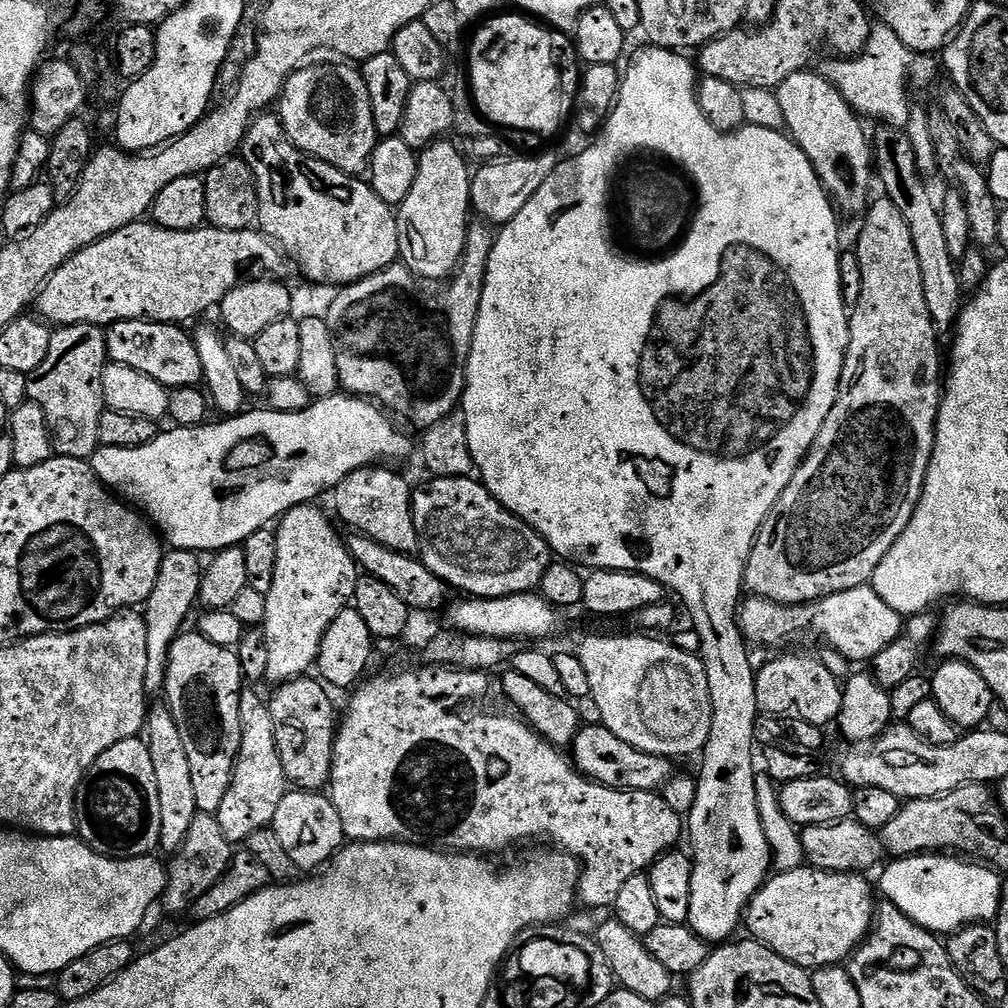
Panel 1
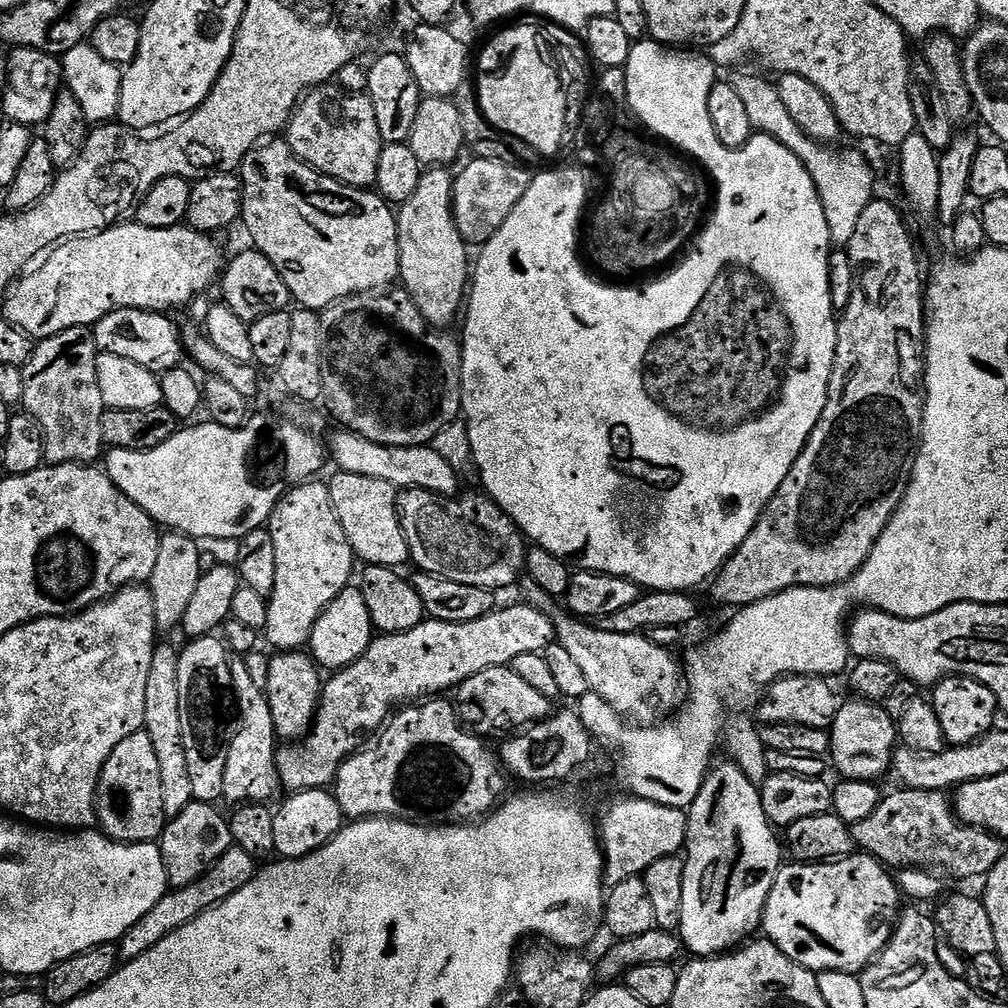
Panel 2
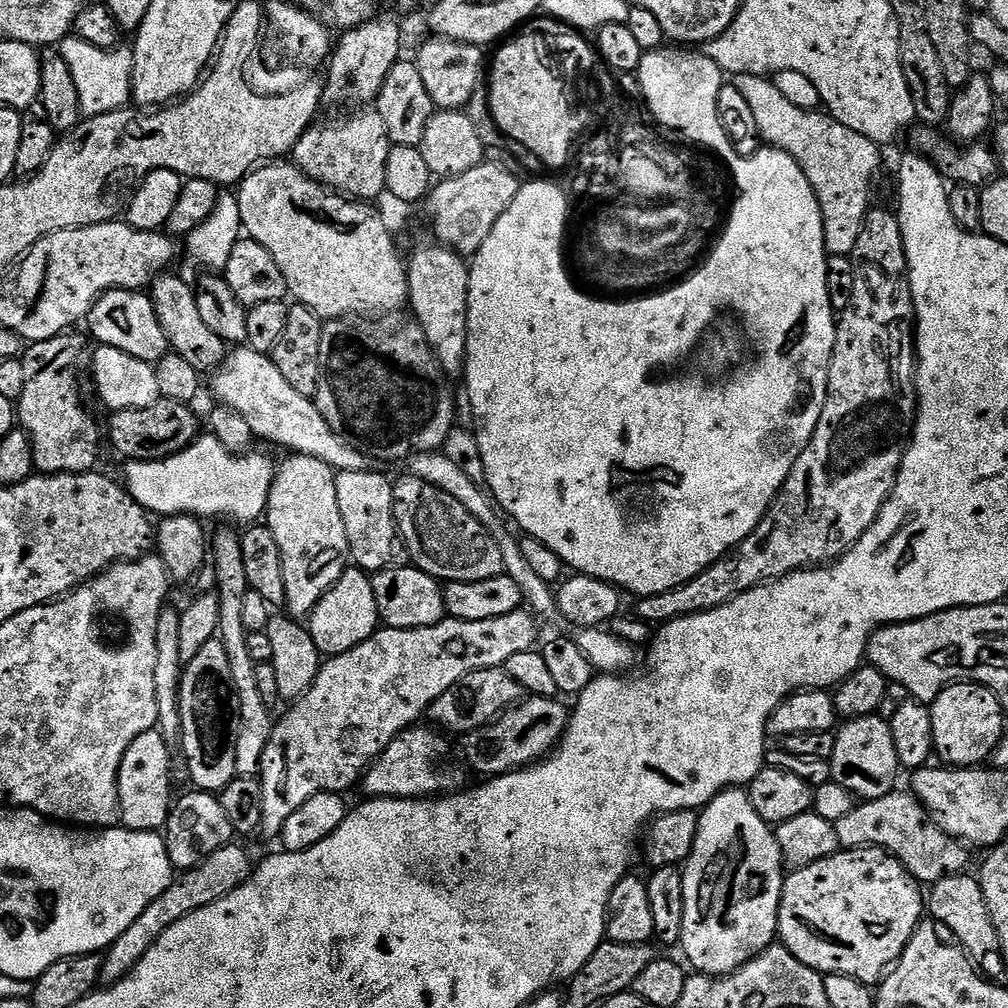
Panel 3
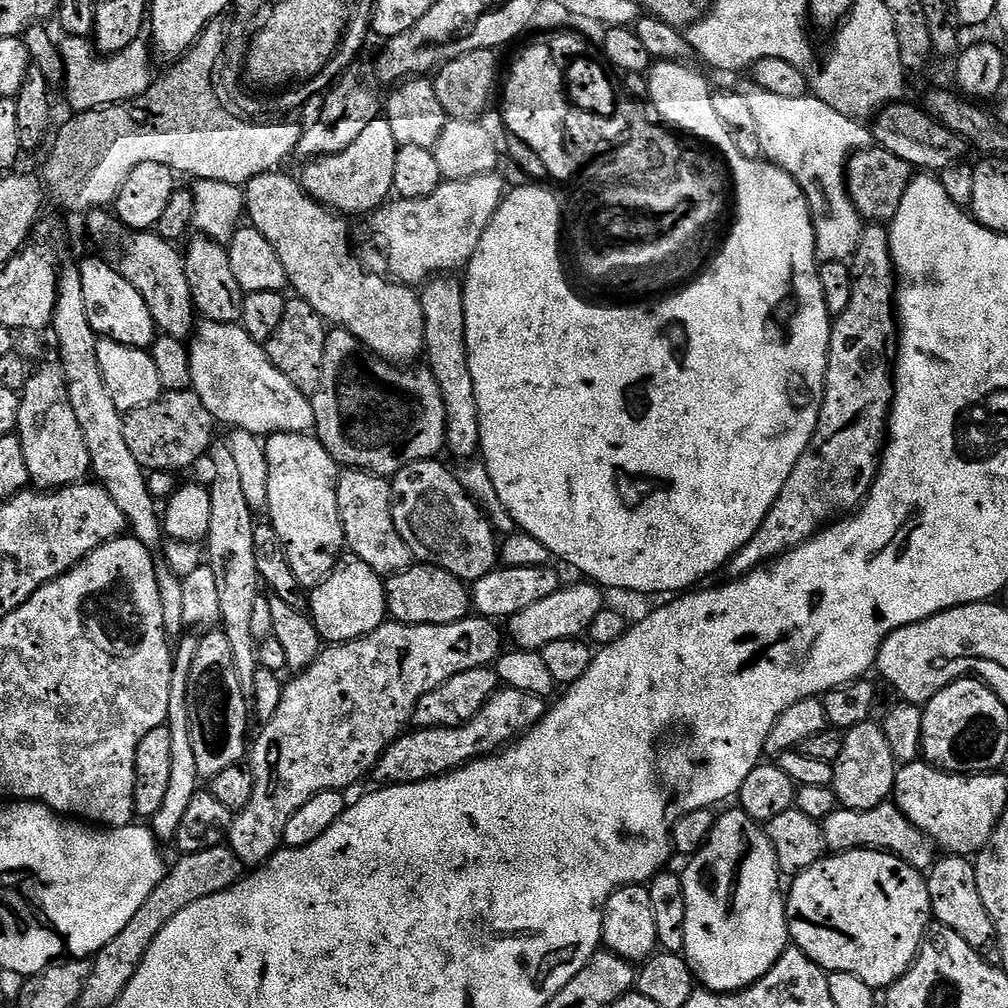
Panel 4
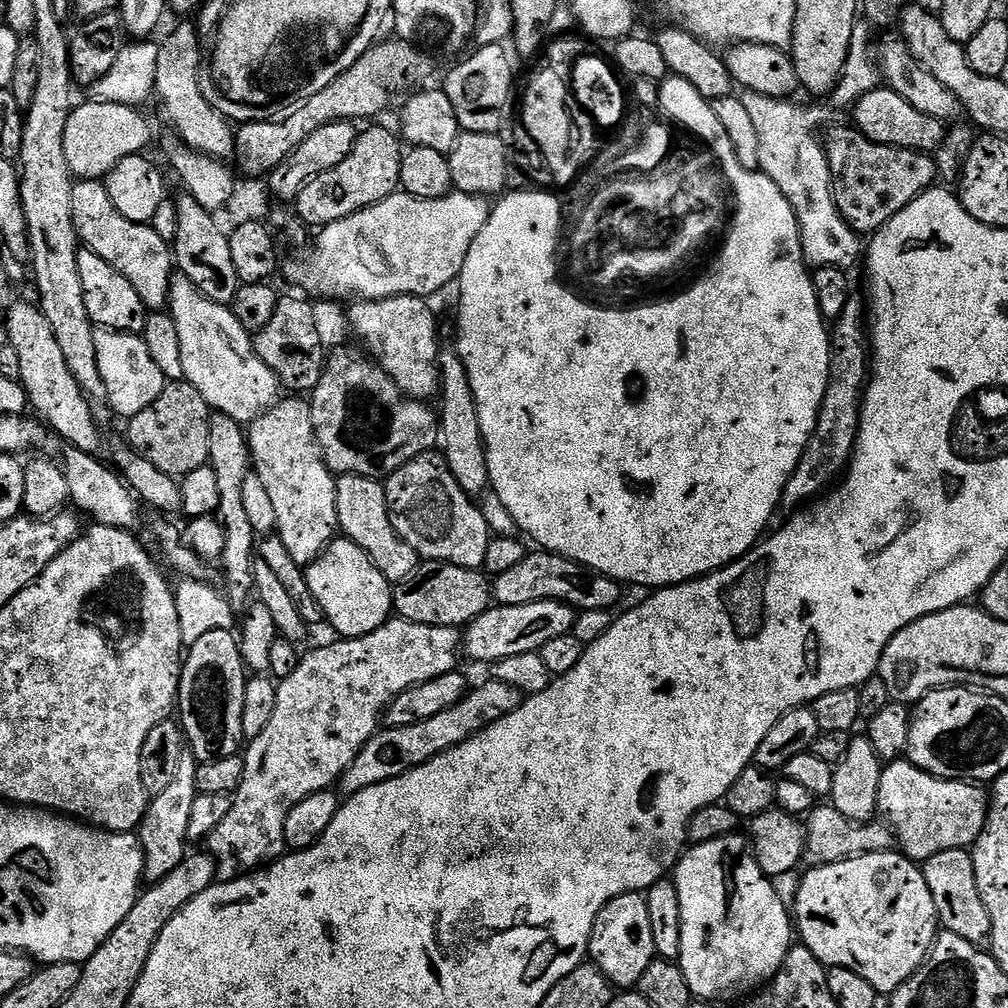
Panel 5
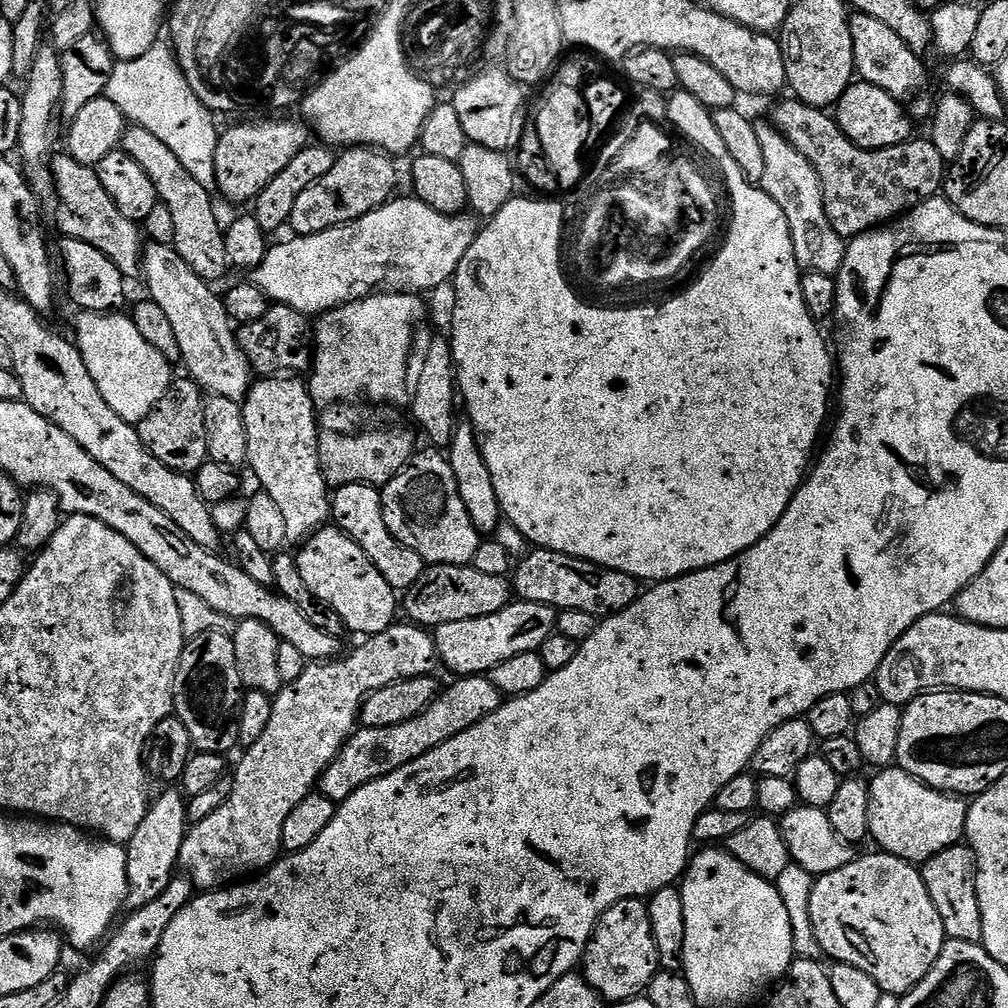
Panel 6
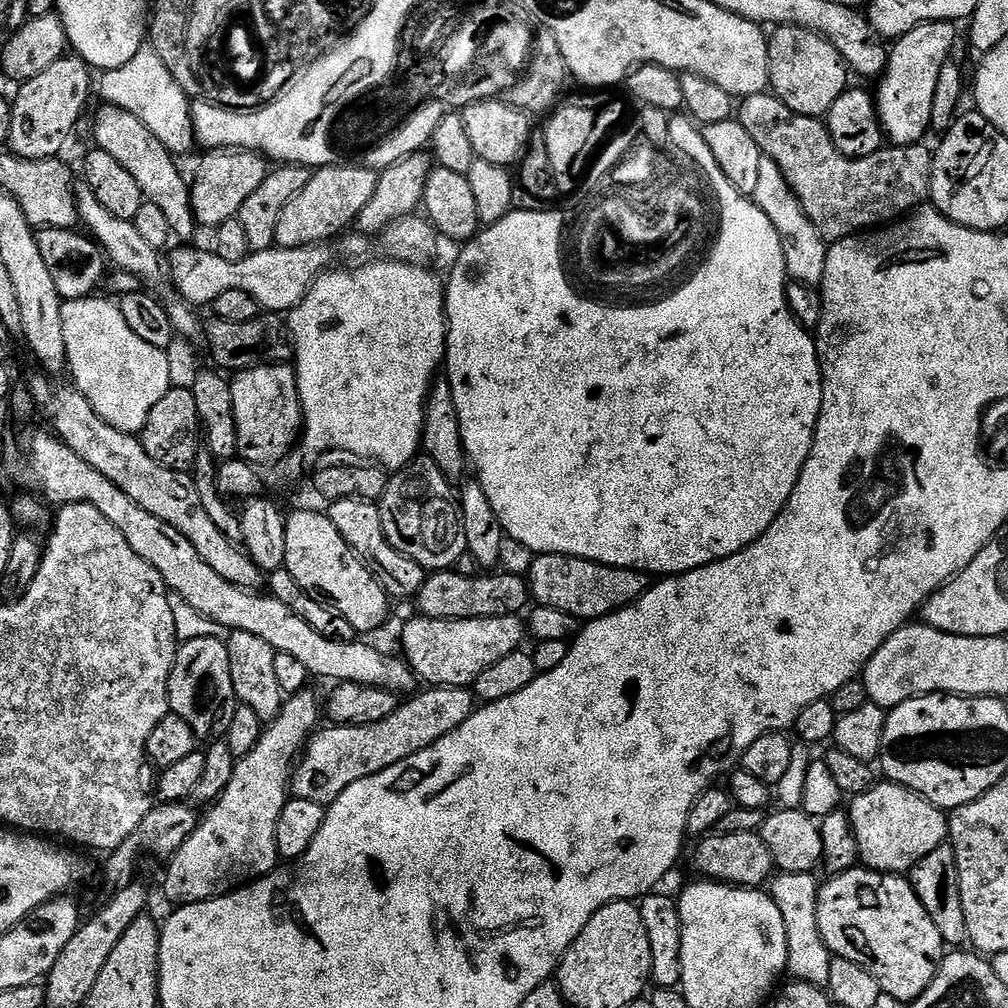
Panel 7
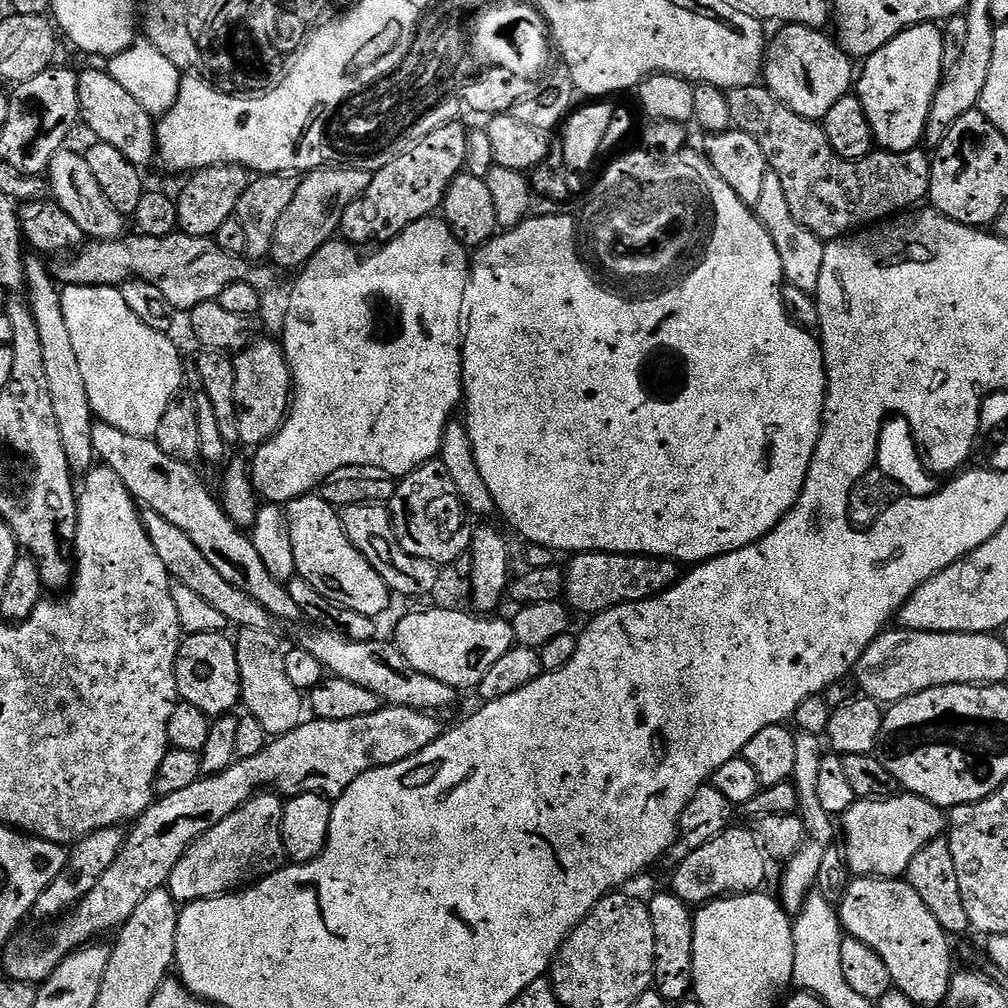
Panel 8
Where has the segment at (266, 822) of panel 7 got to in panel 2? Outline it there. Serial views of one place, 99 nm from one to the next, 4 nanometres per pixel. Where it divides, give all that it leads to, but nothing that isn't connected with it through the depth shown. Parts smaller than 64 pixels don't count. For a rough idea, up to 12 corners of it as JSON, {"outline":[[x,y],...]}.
{"outline":[[523,602],[380,634],[276,753],[289,793],[335,785],[401,706],[555,643]]}

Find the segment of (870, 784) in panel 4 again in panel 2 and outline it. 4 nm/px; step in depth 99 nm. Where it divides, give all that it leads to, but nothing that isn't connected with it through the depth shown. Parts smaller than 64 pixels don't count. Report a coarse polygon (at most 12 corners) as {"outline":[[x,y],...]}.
{"outline":[[845,699],[830,760],[846,780],[889,775],[897,721],[883,704]]}

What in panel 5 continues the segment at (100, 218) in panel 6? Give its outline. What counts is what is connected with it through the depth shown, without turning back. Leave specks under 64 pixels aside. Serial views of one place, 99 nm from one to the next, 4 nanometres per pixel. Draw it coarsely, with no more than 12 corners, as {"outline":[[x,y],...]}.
{"outline":[[98,180],[72,186],[83,247],[149,313],[169,307],[174,248],[130,222]]}

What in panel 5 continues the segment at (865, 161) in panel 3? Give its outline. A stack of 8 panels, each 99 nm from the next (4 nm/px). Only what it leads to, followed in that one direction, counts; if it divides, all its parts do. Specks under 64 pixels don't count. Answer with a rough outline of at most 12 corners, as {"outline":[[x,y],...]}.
{"outline":[[739,93],[760,171],[782,190],[809,269],[852,270],[816,131],[820,108]]}

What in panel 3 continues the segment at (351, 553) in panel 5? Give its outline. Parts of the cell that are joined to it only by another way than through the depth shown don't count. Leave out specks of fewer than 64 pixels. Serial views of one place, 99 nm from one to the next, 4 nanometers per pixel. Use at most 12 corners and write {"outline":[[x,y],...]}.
{"outline":[[349,566],[306,627],[325,657],[381,627],[371,575]]}

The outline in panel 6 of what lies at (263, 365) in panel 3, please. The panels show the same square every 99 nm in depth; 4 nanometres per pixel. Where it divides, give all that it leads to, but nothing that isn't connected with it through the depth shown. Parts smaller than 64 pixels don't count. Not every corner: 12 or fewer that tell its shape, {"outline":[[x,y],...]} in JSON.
{"outline":[[149,243],[142,276],[189,377],[243,401],[253,381],[224,301],[175,247]]}

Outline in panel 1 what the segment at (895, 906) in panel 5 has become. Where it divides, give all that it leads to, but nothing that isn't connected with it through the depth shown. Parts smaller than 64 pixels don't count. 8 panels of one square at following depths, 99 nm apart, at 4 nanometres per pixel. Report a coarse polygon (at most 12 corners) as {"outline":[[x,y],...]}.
{"outline":[[776,872],[747,935],[800,968],[839,965],[878,904],[855,872]]}

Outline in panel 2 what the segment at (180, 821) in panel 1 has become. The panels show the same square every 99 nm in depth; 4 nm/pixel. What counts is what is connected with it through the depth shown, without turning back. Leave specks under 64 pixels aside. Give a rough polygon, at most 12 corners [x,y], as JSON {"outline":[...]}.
{"outline":[[157,643],[145,732],[167,817],[192,803],[182,743],[177,645]]}

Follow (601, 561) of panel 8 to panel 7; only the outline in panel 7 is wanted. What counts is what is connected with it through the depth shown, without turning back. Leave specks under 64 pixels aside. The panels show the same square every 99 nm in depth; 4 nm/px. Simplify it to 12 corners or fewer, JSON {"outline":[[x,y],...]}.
{"outline":[[557,552],[532,561],[545,605],[591,622],[648,593],[649,573]]}

